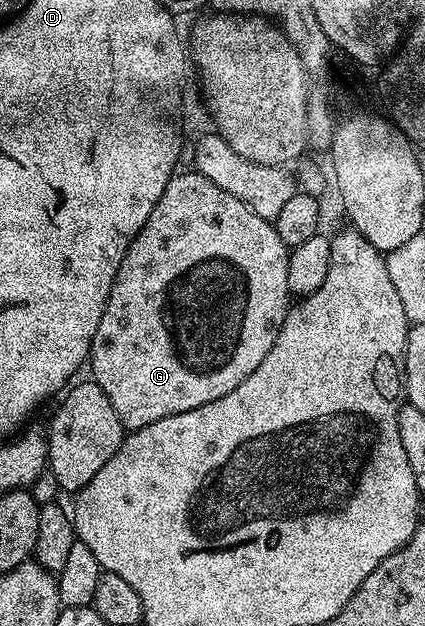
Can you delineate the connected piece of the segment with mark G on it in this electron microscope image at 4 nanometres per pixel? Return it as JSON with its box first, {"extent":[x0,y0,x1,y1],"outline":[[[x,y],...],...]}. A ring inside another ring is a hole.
{"extent":[89,171,289,431],"outline":[[[179,171],[165,183],[165,191],[161,191],[153,211],[149,211],[149,219],[145,219],[145,223],[141,227],[139,234],[133,239],[133,243],[129,243],[129,247],[125,251],[125,259],[121,259],[121,267],[106,290],[109,295],[109,303],[105,303],[105,311],[101,315],[101,323],[97,323],[97,331],[93,335],[93,343],[91,344],[91,356],[89,358],[90,376],[99,384],[101,391],[105,391],[105,395],[109,395],[109,403],[113,403],[113,411],[117,411],[117,419],[121,419],[124,430],[134,431],[141,427],[149,427],[149,423],[157,423],[157,419],[169,419],[169,415],[181,415],[181,411],[193,411],[205,403],[213,403],[213,399],[221,399],[221,395],[229,395],[229,391],[233,391],[233,387],[237,387],[246,377],[253,375],[253,371],[257,371],[261,359],[265,359],[265,355],[269,355],[269,351],[273,347],[273,343],[283,326],[283,320],[287,318],[289,308],[289,294],[287,292],[287,280],[289,279],[288,252],[288,245],[281,243],[281,235],[277,235],[272,222],[261,219],[261,215],[257,215],[257,211],[253,211],[245,203],[241,203],[241,199],[229,195],[229,191],[221,191],[221,187],[217,187],[217,183],[209,183],[209,179],[205,179],[205,175],[194,171],[188,171],[188,173]]]}

